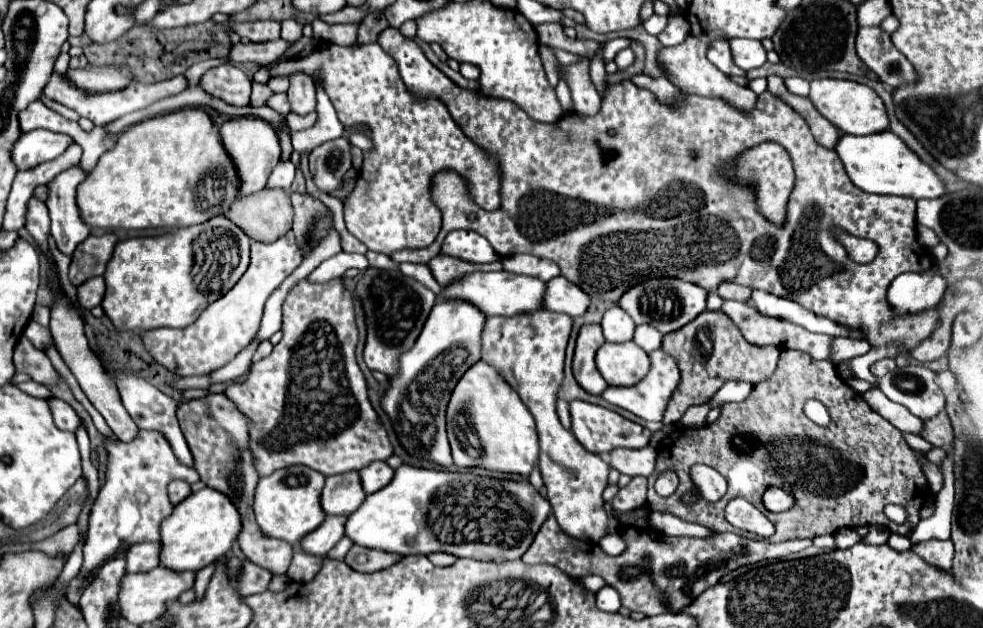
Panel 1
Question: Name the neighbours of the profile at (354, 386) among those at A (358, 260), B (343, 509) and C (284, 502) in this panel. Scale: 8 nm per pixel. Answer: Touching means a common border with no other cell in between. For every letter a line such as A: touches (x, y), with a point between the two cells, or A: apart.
A: touches (321, 283)
B: touches (342, 473)
C: touches (296, 465)

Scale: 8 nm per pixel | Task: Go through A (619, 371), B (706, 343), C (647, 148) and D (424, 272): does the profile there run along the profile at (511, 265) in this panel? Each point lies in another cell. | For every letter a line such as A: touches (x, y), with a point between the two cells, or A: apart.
A: apart
B: apart
C: touches (536, 256)
D: apart

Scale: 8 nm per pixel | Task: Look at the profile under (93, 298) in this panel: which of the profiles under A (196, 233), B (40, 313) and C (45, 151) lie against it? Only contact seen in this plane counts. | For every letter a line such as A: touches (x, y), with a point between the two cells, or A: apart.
A: touches (105, 289)
B: apart
C: apart

